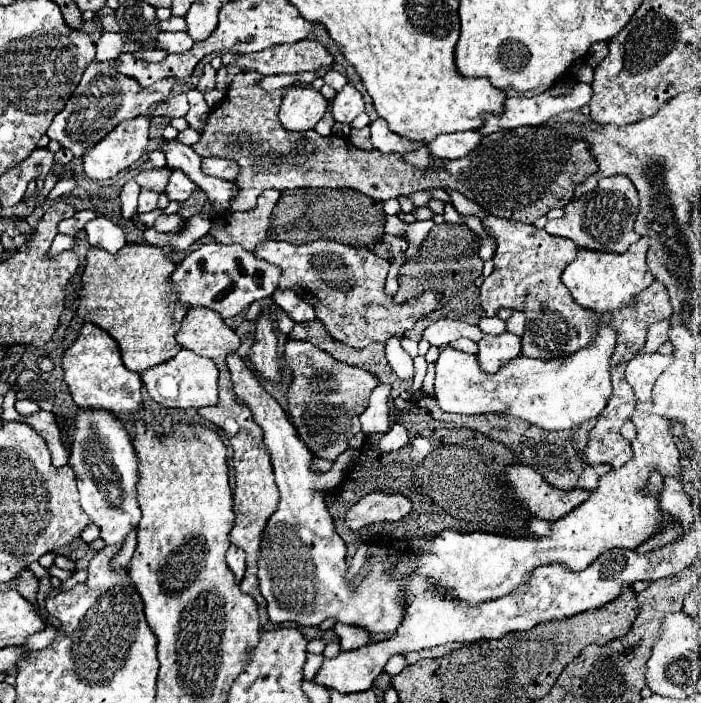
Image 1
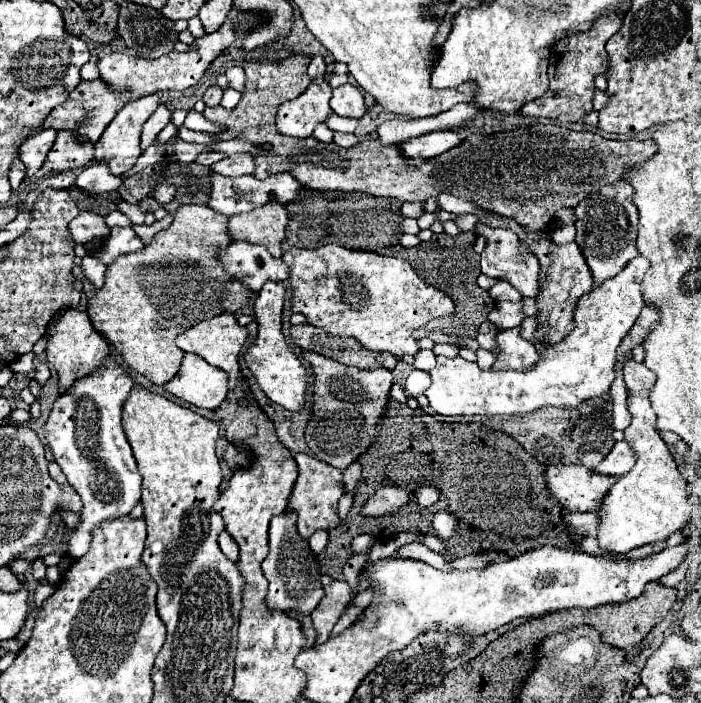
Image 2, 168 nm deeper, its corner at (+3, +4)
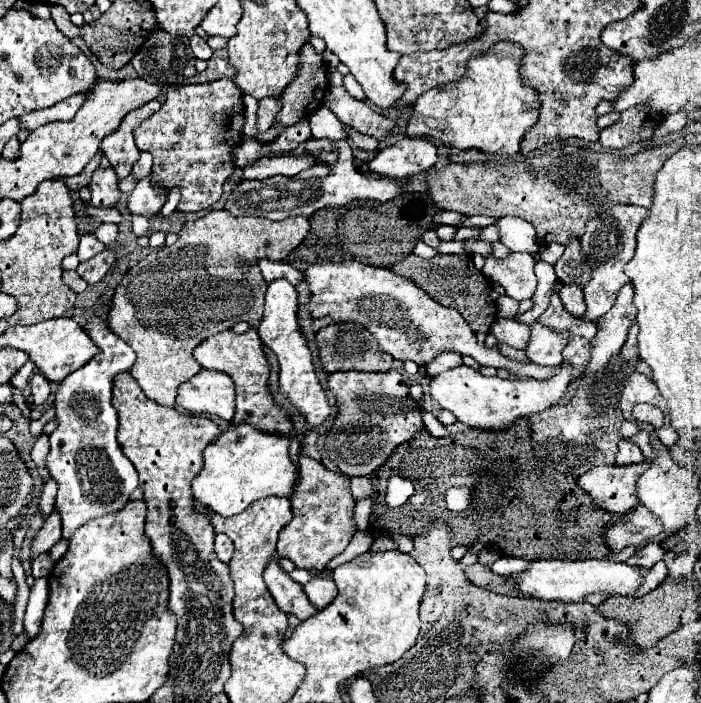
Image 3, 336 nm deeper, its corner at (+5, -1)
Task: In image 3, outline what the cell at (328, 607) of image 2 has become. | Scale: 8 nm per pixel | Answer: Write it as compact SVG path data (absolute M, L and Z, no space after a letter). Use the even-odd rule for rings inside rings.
M320 576L312 578L312 580L304 586L304 592L306 592L308 600L316 606L316 610L326 608L326 606L336 598L336 594L338 594L334 580L332 580L332 578L320 578Z

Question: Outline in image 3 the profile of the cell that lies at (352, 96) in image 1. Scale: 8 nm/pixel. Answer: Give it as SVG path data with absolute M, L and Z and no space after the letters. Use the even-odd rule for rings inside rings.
M342 86L328 90L324 106L328 106L340 118L340 122L378 140L384 140L394 128L394 122L390 118L370 108L366 100L354 100Z

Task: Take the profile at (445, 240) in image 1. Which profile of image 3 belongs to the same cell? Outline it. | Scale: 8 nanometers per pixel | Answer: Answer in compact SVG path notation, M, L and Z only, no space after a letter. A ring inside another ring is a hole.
M408 254L402 262L394 264L392 270L396 274L408 276L414 280L430 298L434 298L438 304L456 308L464 320L468 322L472 332L482 332L488 334L490 326L496 320L496 304L490 298L490 282L484 278L480 270L474 268L472 256L468 254L436 254L432 260L420 260L414 254Z

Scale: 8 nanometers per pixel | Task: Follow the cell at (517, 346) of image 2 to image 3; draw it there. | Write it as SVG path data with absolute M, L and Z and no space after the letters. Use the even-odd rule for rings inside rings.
M532 322L528 328L530 328L530 340L528 346L524 348L528 358L540 366L558 366L562 362L560 352L566 346L568 334L556 332L538 322Z

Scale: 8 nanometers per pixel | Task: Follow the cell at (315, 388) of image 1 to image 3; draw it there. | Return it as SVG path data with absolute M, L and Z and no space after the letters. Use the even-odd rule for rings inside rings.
M332 372L328 374L328 390L336 398L338 414L326 434L324 452L348 478L370 476L386 462L398 444L412 440L412 436L424 428L418 404L410 398L406 378L400 372Z

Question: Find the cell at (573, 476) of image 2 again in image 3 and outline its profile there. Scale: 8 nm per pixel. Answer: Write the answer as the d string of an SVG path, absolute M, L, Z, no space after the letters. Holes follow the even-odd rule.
M648 462L630 466L596 466L578 476L578 486L590 496L592 506L610 514L624 514L636 506L636 480Z

